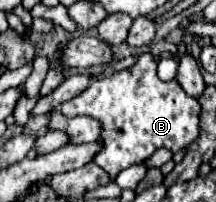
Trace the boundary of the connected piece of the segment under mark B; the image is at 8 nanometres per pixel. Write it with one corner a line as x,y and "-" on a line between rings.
148,52
140,54
132,68
106,74
100,80
90,82
84,92
64,102
60,112
64,116
86,114
102,122
104,150
94,158
94,162
110,176
112,182
124,168
146,162
158,148
178,152
198,138
198,100
188,96
178,82
162,82
156,76
156,60

